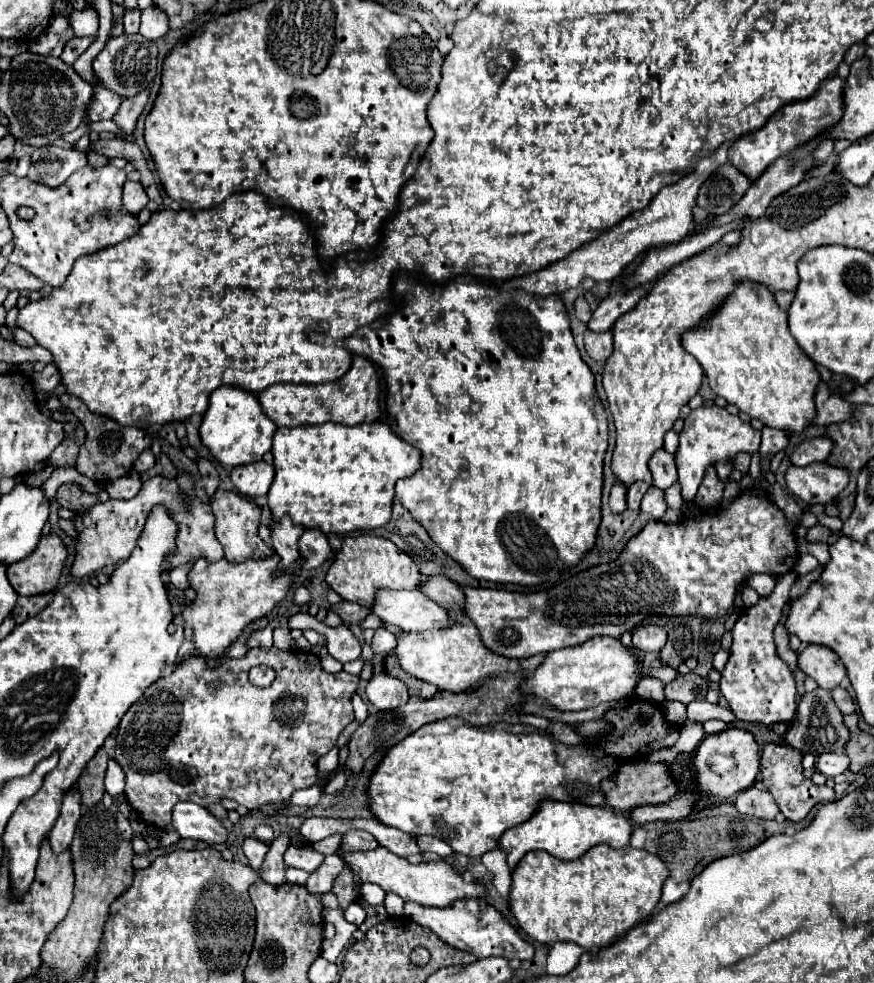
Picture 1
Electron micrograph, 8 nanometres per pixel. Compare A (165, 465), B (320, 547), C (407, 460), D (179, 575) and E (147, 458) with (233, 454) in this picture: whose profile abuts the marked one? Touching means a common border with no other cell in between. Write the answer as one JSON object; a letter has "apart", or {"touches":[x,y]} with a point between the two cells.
{"A":"apart","B":"apart","C":{"touches":[272,438]},"D":"apart","E":"apart"}

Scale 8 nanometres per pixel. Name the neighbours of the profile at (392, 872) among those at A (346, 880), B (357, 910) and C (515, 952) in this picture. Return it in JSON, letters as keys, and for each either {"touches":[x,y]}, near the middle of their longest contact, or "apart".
{"A":{"touches":[349,870]},"B":"apart","C":{"touches":[447,905]}}

